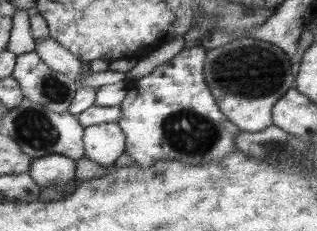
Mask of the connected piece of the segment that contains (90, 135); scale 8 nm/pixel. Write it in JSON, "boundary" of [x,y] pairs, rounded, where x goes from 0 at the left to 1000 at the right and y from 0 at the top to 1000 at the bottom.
{"boundary":[[[369,532],[284,541],[259,584],[268,684],[338,723],[391,654],[391,571]]]}

